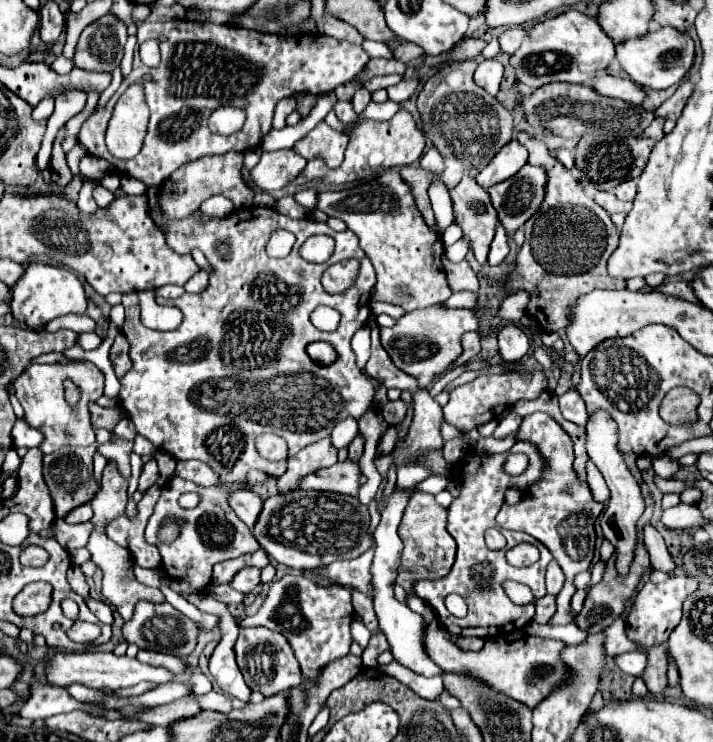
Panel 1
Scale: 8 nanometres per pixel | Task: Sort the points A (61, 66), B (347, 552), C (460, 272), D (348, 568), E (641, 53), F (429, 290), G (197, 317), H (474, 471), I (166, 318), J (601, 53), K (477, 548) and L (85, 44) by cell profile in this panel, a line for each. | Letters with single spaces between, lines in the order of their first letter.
A
B
C
D
E
F
G
H K
I
J
L

